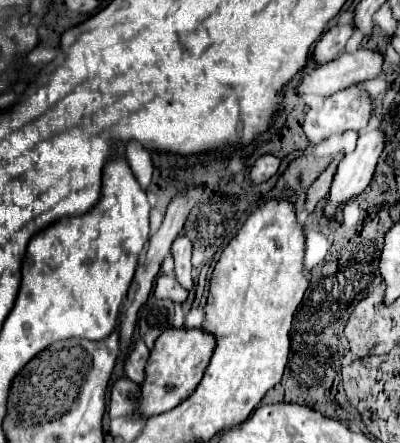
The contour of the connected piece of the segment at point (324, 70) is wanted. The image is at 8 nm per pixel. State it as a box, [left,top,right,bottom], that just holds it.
[297,48,383,98]

